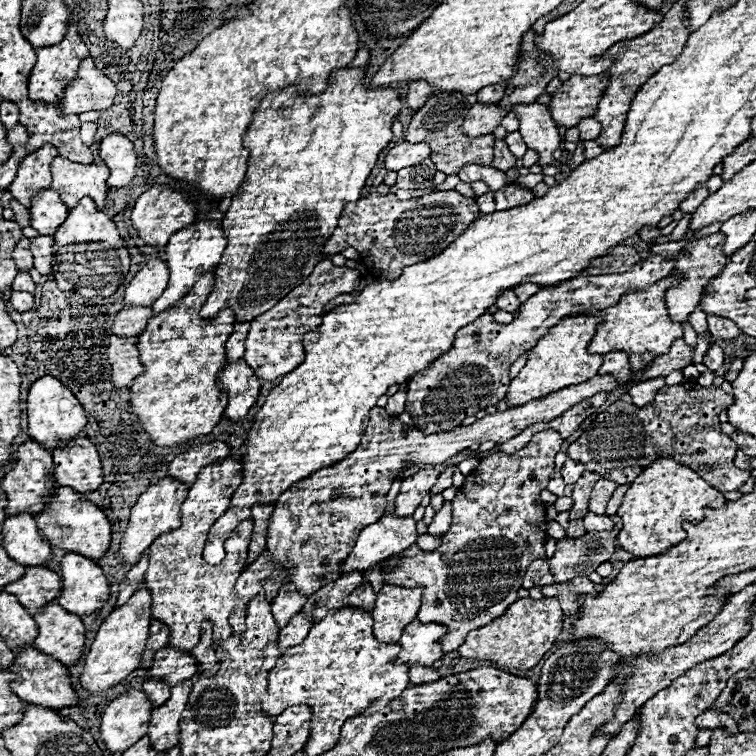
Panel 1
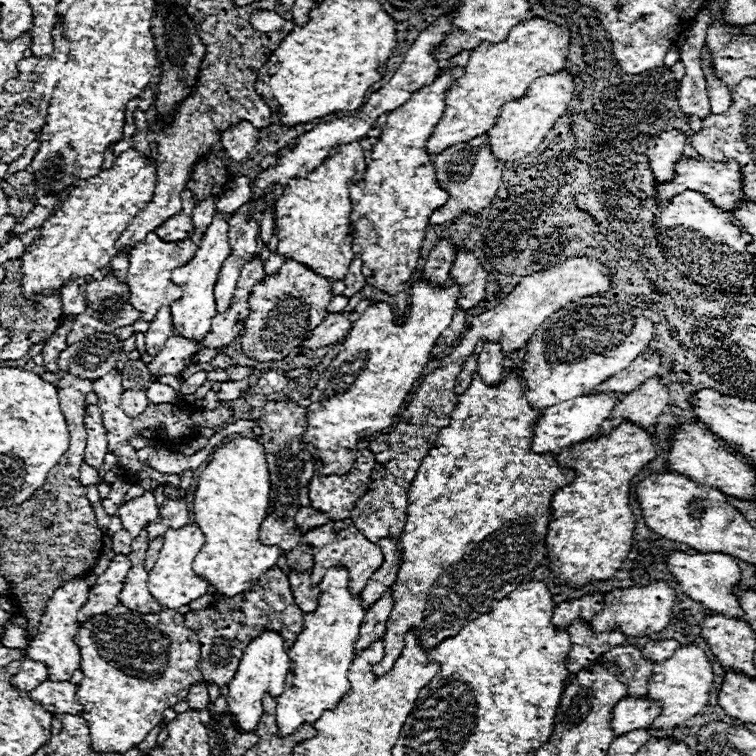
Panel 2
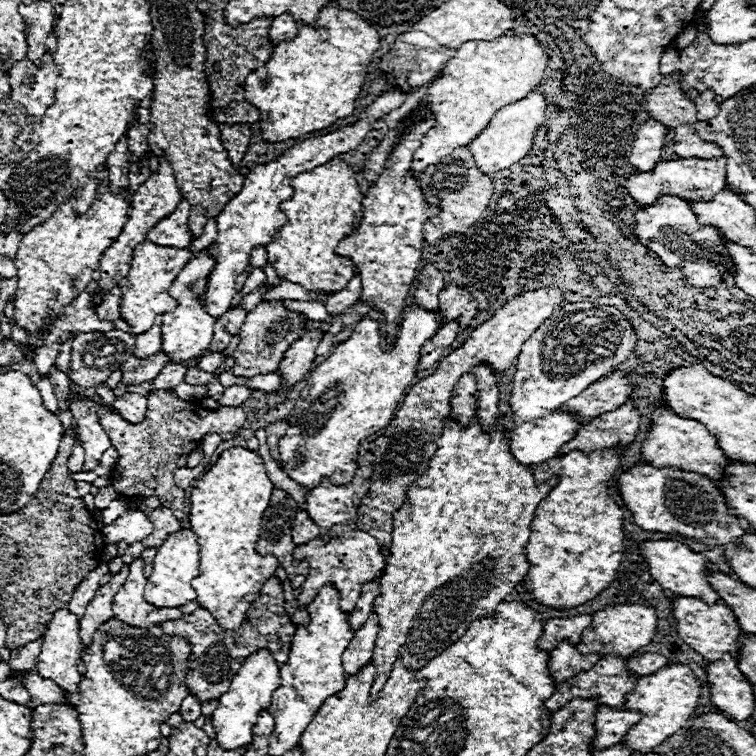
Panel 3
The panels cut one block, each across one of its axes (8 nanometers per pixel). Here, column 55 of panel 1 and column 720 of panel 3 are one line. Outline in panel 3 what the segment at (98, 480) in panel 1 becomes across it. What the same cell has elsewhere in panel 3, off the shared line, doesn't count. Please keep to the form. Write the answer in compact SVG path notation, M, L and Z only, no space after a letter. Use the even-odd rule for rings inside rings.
M656 408L650 412L648 436L642 442L642 460L646 460L652 466L668 466L698 472L712 480L720 480L722 468L726 466L724 452L718 448L716 438L706 430L704 424L696 420L684 420L668 408Z

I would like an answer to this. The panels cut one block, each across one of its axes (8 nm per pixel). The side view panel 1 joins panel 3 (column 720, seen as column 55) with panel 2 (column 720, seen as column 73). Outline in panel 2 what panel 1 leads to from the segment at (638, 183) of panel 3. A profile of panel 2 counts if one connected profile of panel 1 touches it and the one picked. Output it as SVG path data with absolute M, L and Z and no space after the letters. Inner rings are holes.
M682 158L682 160L678 160L678 164L674 164L674 172L676 172L676 176L670 182L662 182L656 186L654 198L658 204L664 200L670 200L670 196L676 196L678 192L684 192L684 190L700 192L702 196L706 196L712 204L716 204L722 210L730 210L742 200L742 196L740 196L740 190L742 190L740 166L736 160L706 162L706 160L696 160L696 158Z

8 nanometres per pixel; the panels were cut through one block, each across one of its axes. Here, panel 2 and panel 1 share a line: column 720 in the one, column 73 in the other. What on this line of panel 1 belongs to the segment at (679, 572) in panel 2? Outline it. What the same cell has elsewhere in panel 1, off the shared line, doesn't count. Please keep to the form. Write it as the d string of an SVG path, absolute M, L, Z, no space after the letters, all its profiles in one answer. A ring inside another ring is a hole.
M66 554L62 558L60 576L64 590L56 602L68 612L84 616L106 606L110 598L110 584L94 560L80 554Z

